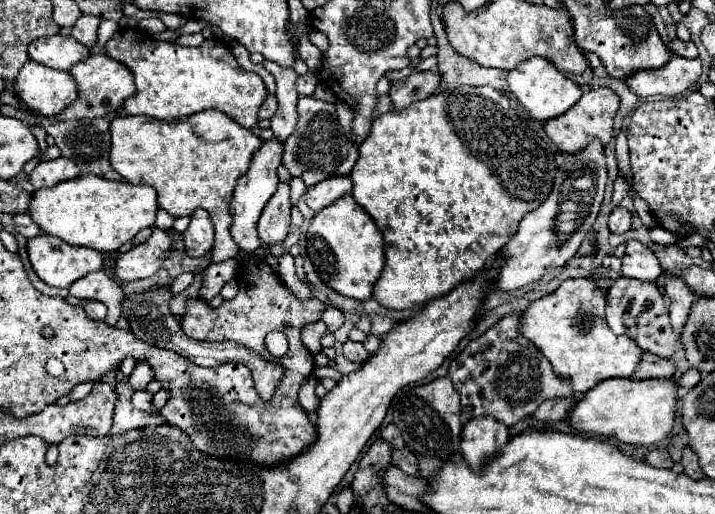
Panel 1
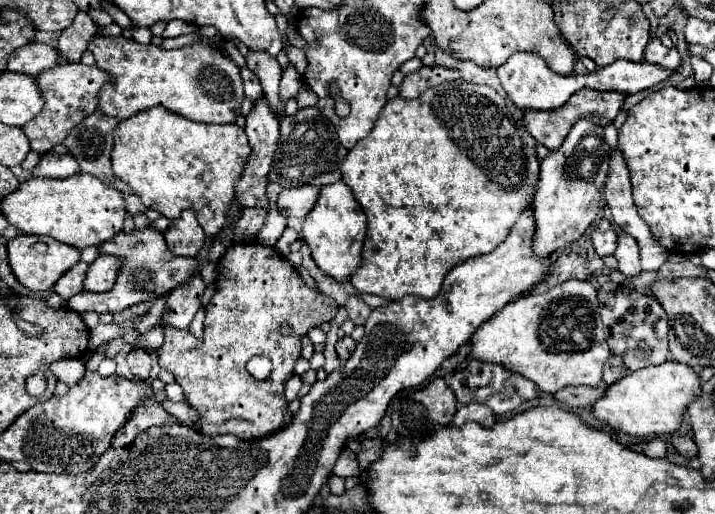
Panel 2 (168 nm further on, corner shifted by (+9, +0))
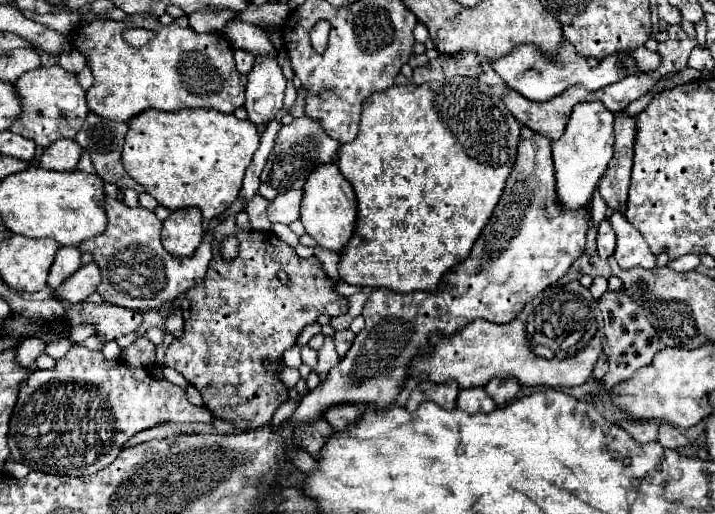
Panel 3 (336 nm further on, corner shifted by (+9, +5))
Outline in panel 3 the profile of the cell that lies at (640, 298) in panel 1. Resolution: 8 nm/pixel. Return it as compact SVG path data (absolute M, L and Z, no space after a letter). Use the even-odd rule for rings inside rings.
M604 292L600 302L600 310L604 316L604 338L602 338L602 352L608 358L610 370L602 380L604 388L614 388L618 382L628 380L638 368L648 366L654 354L660 350L660 340L656 338L656 330L644 316L644 310L632 302L624 292Z

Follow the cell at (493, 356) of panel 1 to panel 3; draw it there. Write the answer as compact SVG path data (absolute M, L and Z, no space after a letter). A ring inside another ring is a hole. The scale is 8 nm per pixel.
M494 378L484 388L494 398L494 402L498 406L502 406L502 404L514 400L514 396L520 390L520 384L516 382L516 378Z

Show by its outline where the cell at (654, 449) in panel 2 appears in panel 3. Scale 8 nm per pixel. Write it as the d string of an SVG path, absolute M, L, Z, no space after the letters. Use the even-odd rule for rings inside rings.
M622 420L620 426L640 444L654 442L658 434L658 424L656 422L638 422L638 420Z

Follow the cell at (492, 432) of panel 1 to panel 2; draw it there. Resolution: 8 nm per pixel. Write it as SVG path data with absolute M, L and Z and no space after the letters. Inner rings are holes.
M470 403L466 407L460 407L454 415L452 425L454 427L462 427L464 423L474 421L480 423L482 427L492 427L496 423L496 415L492 415L492 411L486 405L478 405L478 403Z

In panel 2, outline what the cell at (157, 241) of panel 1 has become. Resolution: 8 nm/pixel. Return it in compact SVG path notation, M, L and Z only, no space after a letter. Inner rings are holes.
M100 255L94 263L92 269L88 269L88 275L84 279L84 291L108 291L116 283L116 275L120 271L120 263L124 263L118 255Z

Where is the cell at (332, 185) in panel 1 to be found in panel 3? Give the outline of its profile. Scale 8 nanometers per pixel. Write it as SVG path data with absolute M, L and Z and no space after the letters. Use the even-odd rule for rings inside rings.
M286 190L268 204L268 218L272 224L292 224L300 218L302 190Z

